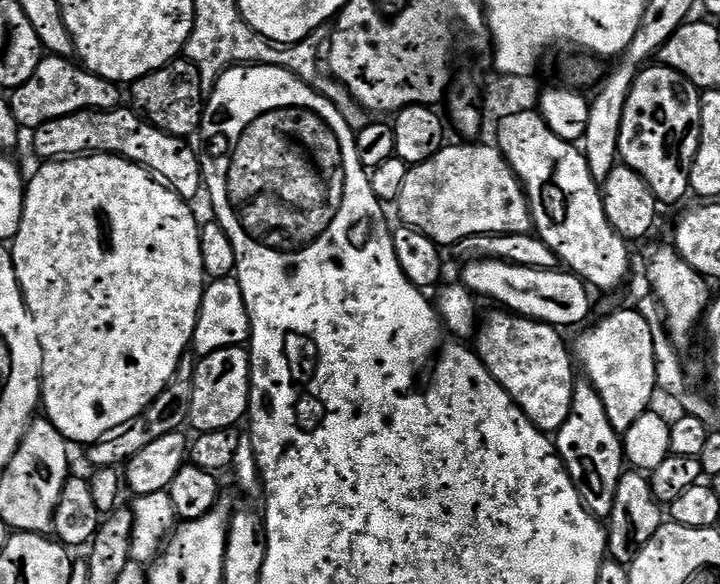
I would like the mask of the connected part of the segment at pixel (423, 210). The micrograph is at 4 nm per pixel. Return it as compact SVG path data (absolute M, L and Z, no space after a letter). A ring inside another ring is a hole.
M460 142L464 144L452 144L442 147L438 150L438 154L434 154L434 158L426 158L426 162L411 165L402 184L401 192L394 201L394 208L400 211L400 216L407 227L418 230L422 234L426 234L426 238L430 238L434 243L441 246L451 246L459 242L462 238L470 238L474 234L529 234L533 231L532 211L528 205L528 195L524 192L524 187L520 185L520 179L514 174L514 170L506 162L506 158L500 153L499 147L488 144L476 144L480 142Z

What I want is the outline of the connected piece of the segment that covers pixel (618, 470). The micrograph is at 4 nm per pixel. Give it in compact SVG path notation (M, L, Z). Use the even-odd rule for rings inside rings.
M577 383L572 395L570 418L566 418L560 431L555 433L554 443L585 508L597 518L611 517L616 494L622 487L620 475L626 469L624 446L621 433L610 426L610 418L606 418L606 406L602 406L602 398L598 398L592 384Z

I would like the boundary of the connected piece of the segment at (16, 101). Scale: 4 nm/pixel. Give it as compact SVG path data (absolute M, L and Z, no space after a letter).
M48 54L41 59L38 70L30 74L27 82L22 82L22 86L14 89L10 103L16 123L21 129L35 130L54 118L66 118L75 112L108 112L111 108L119 108L122 104L120 92L121 85L95 76L71 59Z

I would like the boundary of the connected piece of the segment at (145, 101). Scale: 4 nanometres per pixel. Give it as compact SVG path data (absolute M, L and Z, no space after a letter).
M177 58L171 64L162 66L162 70L154 70L138 78L130 85L130 92L135 111L158 130L185 138L195 137L199 133L206 94L202 90L202 78L198 70L186 58Z

